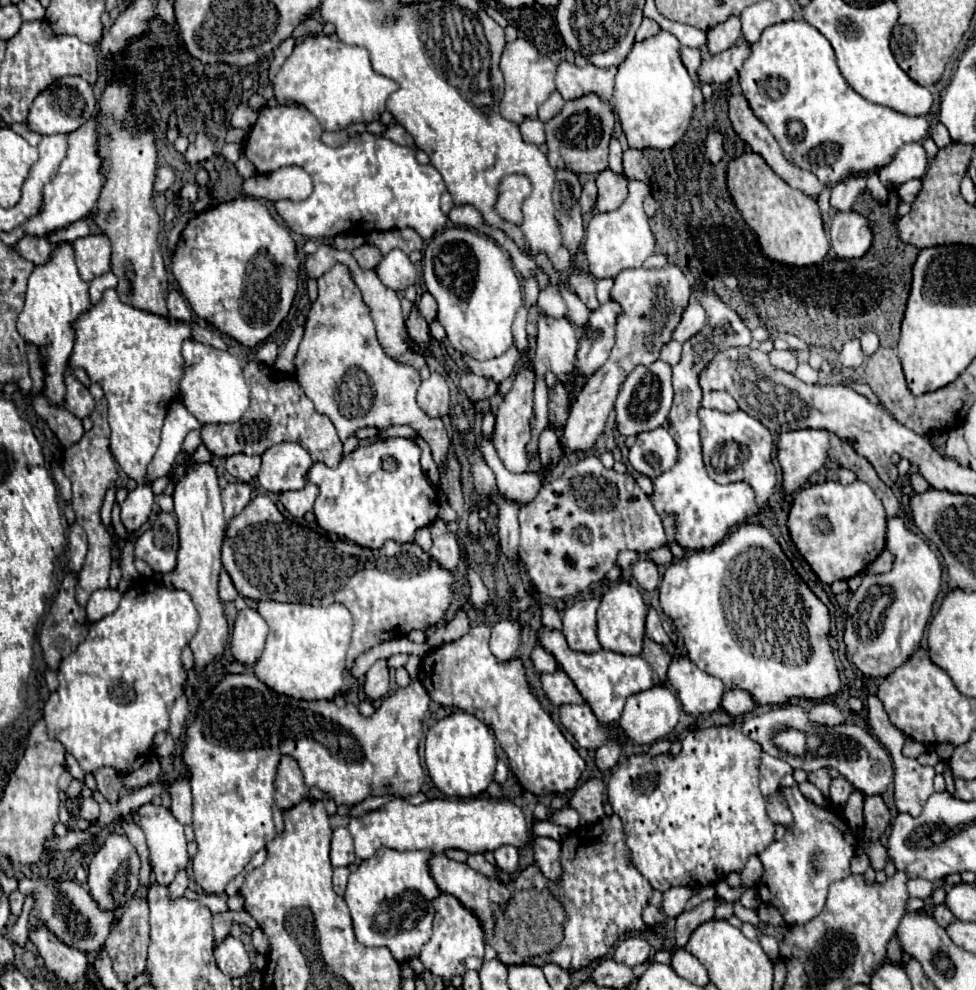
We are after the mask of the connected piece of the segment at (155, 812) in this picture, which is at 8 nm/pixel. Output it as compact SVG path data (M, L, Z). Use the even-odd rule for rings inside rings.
M144 804L138 810L140 816L140 828L146 834L146 844L150 850L152 858L152 872L158 884L168 886L174 876L186 868L188 864L188 854L186 854L186 838L184 838L184 826L172 816L172 812L164 806L154 806L154 804Z

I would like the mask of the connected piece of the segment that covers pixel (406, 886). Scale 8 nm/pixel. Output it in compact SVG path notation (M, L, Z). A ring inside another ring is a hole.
M380 848L350 874L344 900L350 908L354 934L360 944L372 948L384 946L398 962L420 954L420 948L432 936L432 920L436 914L432 900L440 894L428 868L432 856L434 852L428 850L398 852Z

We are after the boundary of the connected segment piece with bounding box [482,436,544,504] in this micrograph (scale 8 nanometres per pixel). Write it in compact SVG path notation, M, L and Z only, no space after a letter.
M482 436L482 454L486 464L492 468L492 472L496 474L498 480L498 490L502 492L502 496L506 496L512 502L518 504L528 504L536 498L540 486L542 486L542 472L524 472L524 474L506 474L504 464L500 462L498 454L492 452L490 440Z

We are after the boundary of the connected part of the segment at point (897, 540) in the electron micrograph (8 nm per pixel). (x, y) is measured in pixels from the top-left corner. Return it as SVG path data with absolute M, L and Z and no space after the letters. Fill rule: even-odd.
M888 518L888 530L886 530L886 550L892 552L894 556L894 566L890 572L880 574L880 576L864 576L860 588L852 594L850 606L860 604L862 596L872 584L884 584L890 586L894 592L894 600L888 608L888 614L882 624L882 632L878 634L876 640L872 642L862 642L856 636L850 608L848 608L848 618L846 618L846 632L844 632L844 642L848 650L848 658L854 662L854 666L864 674L864 676L888 676L894 672L896 666L902 666L914 652L914 648L920 644L920 638L924 634L924 628L928 624L928 618L932 614L932 604L942 588L942 566L938 560L938 554L928 546L928 542L914 534L912 530L906 528L904 518Z

